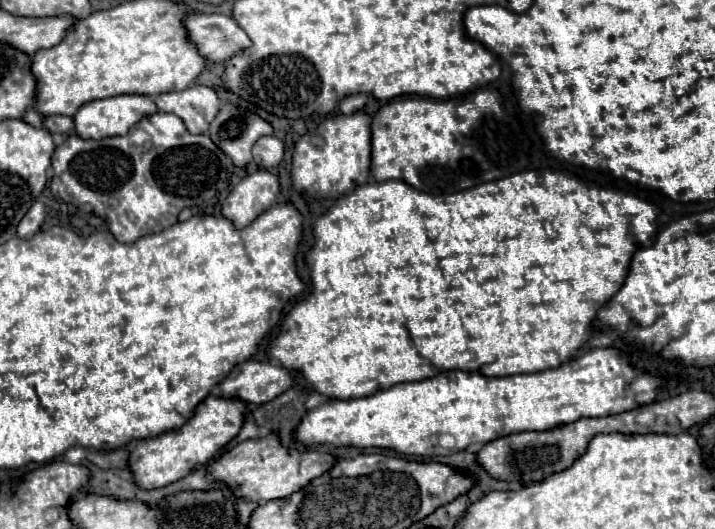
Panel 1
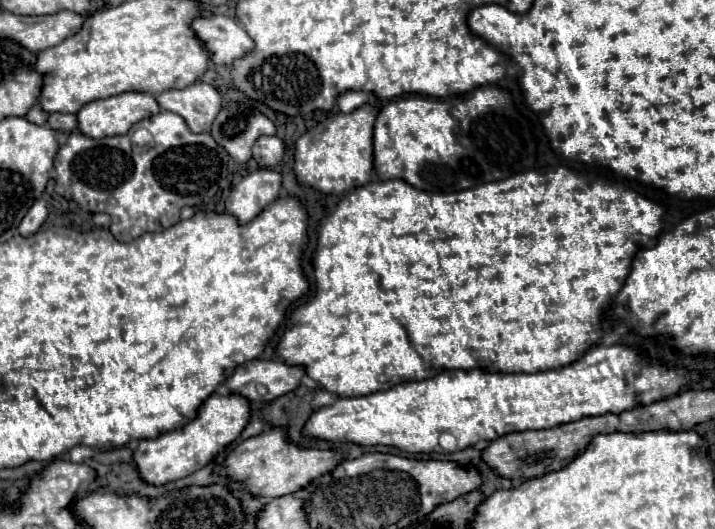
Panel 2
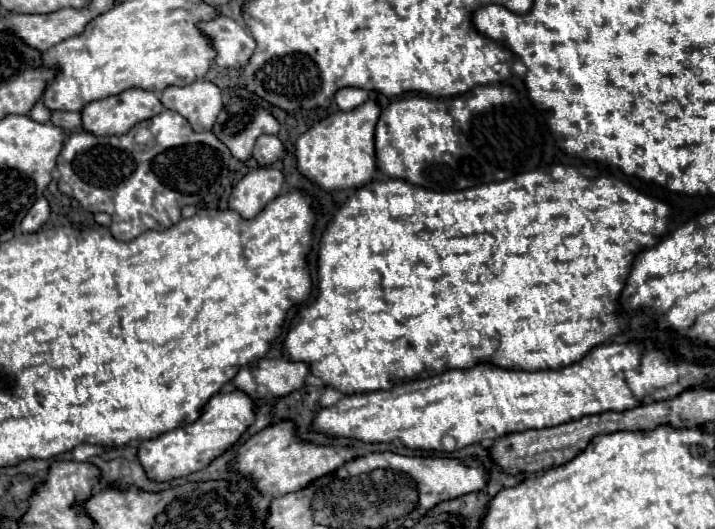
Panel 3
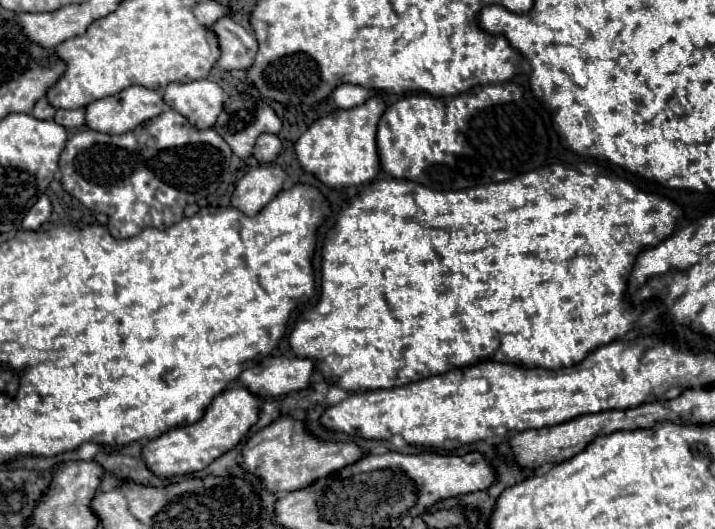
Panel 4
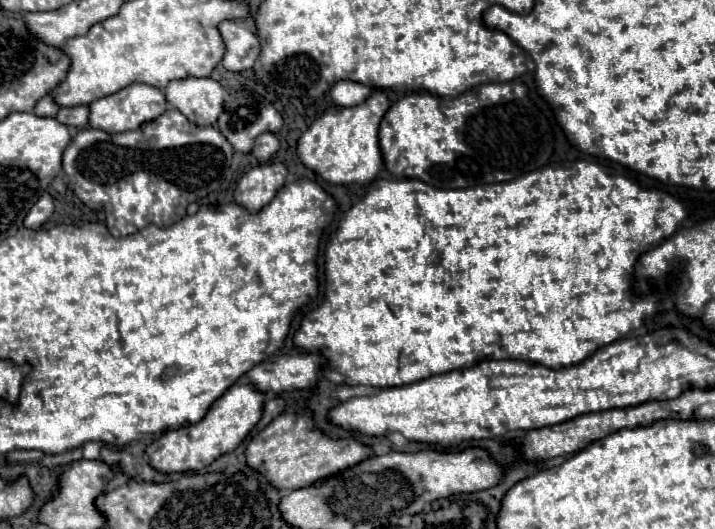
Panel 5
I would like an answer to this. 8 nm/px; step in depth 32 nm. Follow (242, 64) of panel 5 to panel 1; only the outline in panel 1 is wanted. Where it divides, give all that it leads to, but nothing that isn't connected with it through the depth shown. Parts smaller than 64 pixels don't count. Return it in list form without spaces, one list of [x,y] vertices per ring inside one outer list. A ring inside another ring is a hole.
[[[192,12],[184,26],[200,54],[216,64],[224,64],[252,46],[252,40],[230,16]]]

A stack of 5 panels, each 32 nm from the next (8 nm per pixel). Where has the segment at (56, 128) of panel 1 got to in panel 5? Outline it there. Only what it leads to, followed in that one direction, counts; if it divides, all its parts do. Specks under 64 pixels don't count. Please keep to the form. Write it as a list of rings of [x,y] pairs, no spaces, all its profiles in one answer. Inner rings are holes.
[[[80,104],[80,106],[72,106],[72,108],[60,108],[56,118],[68,126],[86,126],[88,114],[90,114],[90,106]]]

